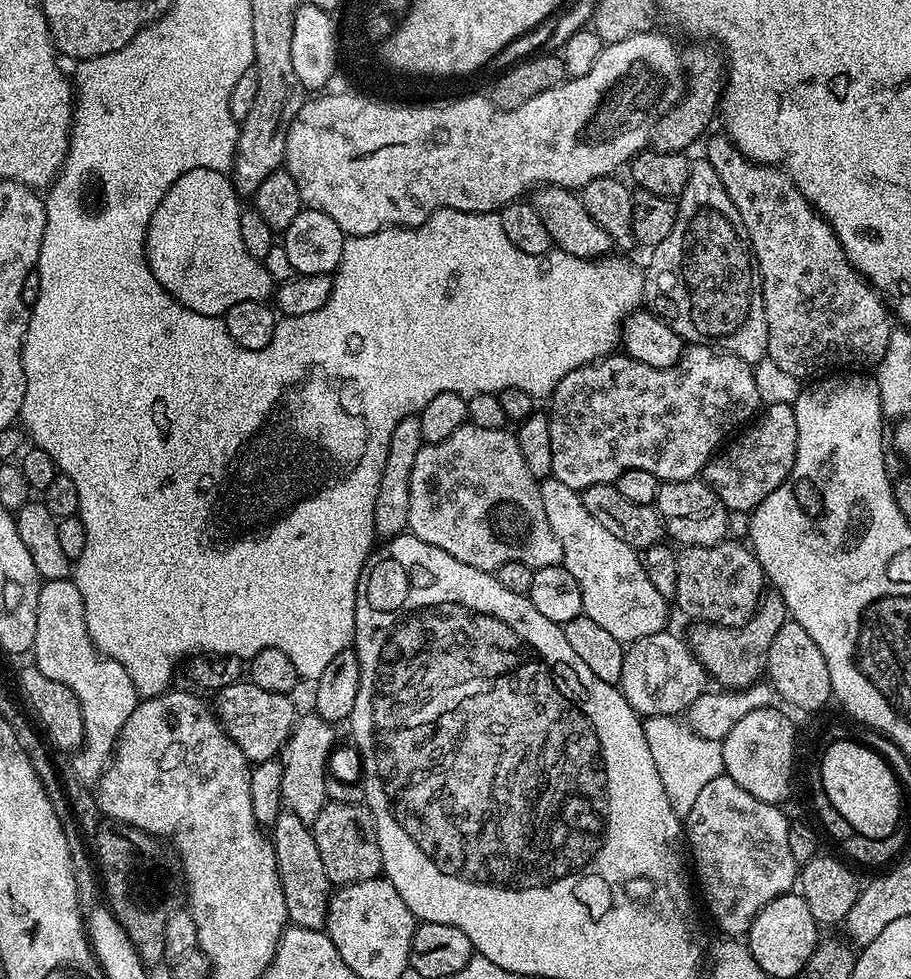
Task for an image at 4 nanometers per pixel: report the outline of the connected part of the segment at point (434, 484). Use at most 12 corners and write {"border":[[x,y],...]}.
{"border":[[515,435],[422,444],[407,531],[483,572],[560,564]]}

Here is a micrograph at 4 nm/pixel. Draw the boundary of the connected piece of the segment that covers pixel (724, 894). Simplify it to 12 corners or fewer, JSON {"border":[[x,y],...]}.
{"border":[[722,775],[682,832],[725,937],[798,884],[783,807]]}

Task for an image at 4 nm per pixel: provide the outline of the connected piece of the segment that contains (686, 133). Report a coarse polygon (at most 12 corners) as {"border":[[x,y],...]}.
{"border":[[711,41],[684,46],[686,95],[659,121],[657,152],[684,152],[717,119],[726,60]]}

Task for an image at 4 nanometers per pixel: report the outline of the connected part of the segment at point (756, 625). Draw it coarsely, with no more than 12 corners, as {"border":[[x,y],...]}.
{"border":[[765,591],[737,628],[701,623],[691,655],[721,689],[765,675],[770,642],[789,619],[783,598]]}

